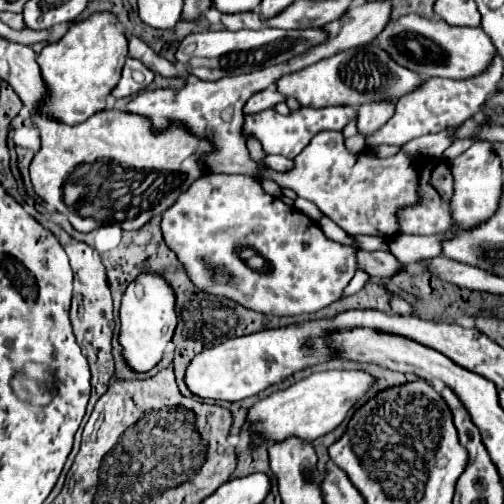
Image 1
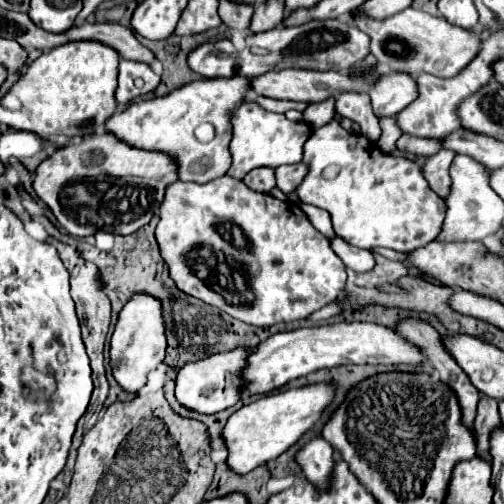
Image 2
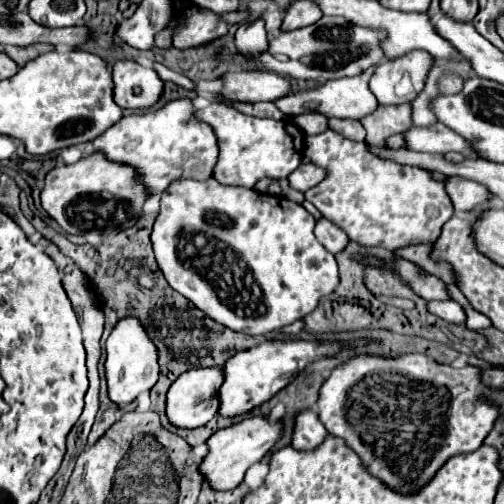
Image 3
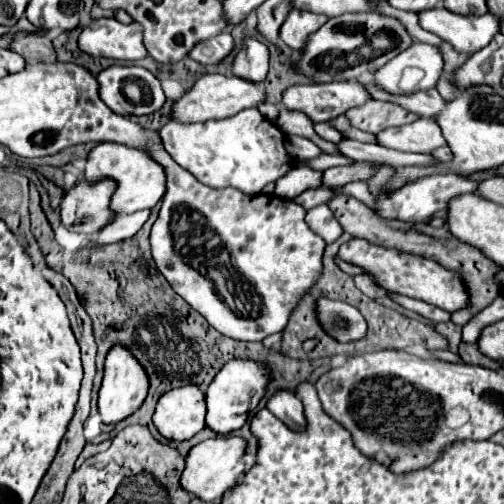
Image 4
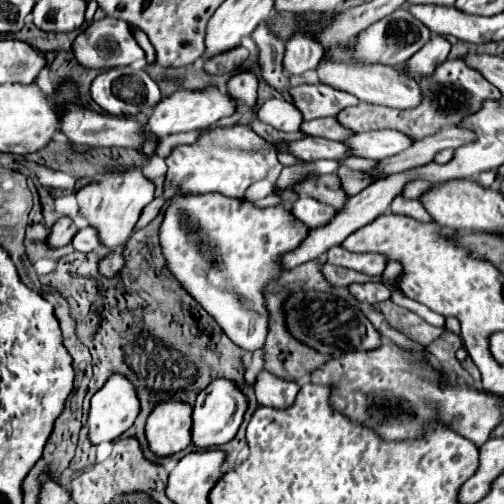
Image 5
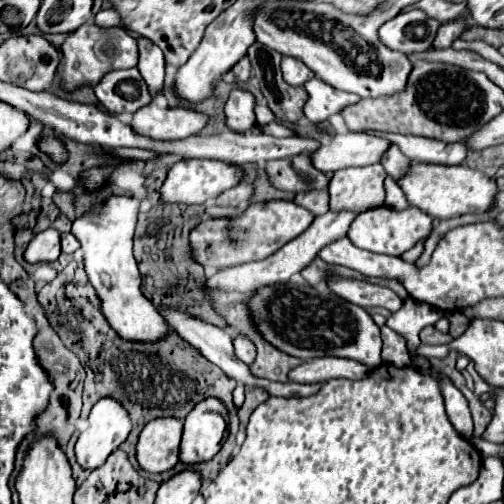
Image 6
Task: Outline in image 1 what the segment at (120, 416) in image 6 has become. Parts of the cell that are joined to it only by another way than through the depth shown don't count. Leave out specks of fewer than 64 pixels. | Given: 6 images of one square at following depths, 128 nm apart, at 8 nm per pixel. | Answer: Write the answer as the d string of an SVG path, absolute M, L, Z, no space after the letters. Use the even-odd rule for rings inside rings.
M142 274L138 276L124 292L120 306L120 334L118 342L122 346L122 356L126 364L142 374L152 370L164 356L166 346L172 340L176 328L176 312L174 312L174 292L166 280L158 274Z

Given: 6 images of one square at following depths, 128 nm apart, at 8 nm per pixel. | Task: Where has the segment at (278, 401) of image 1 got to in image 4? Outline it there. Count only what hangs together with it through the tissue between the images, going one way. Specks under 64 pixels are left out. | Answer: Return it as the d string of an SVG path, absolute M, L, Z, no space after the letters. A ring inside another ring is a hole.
M232 434L230 436L216 436L216 438L196 444L186 454L186 466L180 476L180 486L188 494L192 494L204 502L220 500L224 496L224 492L230 490L238 482L238 478L244 474L244 466L238 462L244 454L244 448L246 448L246 440L234 438Z

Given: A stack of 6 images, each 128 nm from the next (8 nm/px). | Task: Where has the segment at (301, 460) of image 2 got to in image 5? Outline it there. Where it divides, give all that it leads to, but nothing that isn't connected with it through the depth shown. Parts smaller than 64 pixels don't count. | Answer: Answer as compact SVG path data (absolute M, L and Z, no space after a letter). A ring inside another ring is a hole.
M260 370L256 376L256 382L254 382L254 392L256 392L258 402L262 406L272 406L272 408L292 406L298 390L300 390L298 382L276 378L274 374L270 374L266 370Z

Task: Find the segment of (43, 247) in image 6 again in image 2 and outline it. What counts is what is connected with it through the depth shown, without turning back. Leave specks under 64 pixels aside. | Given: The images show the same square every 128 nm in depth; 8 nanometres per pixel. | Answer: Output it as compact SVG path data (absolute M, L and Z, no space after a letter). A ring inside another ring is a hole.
M102 134L102 136L88 136L78 146L74 142L68 142L64 148L58 148L54 156L46 158L36 168L34 190L70 236L80 234L84 236L86 232L84 228L92 228L92 232L104 230L110 234L132 234L152 220L154 216L152 204L156 202L156 206L160 206L166 186L176 180L178 180L176 164L168 154L138 150L120 142L112 134ZM76 226L82 226L80 234L76 232L78 230Z

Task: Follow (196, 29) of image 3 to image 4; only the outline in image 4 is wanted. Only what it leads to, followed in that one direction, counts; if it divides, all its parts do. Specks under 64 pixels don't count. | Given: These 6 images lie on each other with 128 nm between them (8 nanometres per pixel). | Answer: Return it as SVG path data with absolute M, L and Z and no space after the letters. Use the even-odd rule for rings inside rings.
M218 34L202 44L198 44L192 52L190 52L190 58L200 62L202 66L208 66L208 64L220 64L232 50L236 48L234 44L234 38L230 34Z

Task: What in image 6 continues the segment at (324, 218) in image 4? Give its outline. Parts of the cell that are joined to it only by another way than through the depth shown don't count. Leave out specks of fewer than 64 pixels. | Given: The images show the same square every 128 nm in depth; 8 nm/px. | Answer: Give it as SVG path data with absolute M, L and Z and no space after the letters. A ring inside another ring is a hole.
M308 190L308 192L300 192L294 196L294 202L306 210L310 210L312 214L320 216L324 212L328 212L328 192L326 190Z

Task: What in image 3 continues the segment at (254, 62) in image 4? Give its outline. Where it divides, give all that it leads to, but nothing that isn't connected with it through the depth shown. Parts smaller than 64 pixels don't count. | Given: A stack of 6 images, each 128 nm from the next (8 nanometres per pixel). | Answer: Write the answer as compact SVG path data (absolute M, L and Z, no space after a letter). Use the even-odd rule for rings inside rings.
M254 20L242 24L234 36L234 44L238 52L244 52L244 56L256 56L256 52L264 52L264 48L268 48L264 22Z

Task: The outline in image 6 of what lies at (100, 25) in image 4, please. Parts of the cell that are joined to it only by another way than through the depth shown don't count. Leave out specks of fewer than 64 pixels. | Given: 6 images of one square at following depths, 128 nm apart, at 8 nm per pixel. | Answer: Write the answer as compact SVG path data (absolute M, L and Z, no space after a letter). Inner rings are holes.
M84 24L76 32L68 34L68 38L60 46L62 64L60 72L60 86L64 92L74 92L80 86L98 84L104 74L122 68L134 68L138 64L138 46L132 36L128 36L120 28L98 28L96 24ZM92 52L96 60L92 58Z

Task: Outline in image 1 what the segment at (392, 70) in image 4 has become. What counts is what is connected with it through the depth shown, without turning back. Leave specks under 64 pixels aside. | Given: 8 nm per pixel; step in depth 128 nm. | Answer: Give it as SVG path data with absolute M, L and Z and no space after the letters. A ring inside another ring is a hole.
M396 100L362 104L360 110L358 110L358 130L360 130L360 134L368 136L374 130L378 130L380 126L384 126L392 118L394 110L396 110Z

